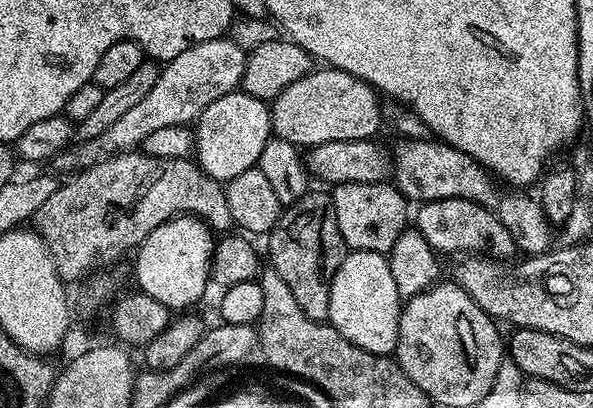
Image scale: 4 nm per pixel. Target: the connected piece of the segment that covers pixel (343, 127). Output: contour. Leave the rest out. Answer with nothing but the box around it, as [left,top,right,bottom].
[271,66,382,149]

